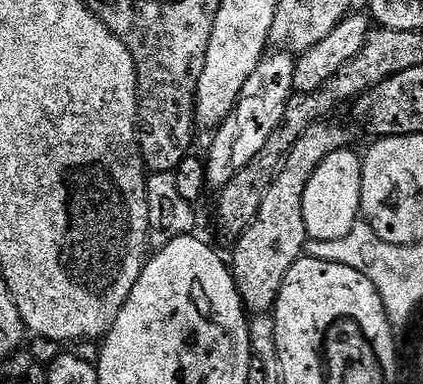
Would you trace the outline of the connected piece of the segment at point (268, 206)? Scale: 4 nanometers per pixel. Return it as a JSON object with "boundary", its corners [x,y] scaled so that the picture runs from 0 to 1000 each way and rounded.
{"boundary":[[[761,315],[738,326],[695,375],[662,430],[648,469],[634,482],[610,563],[586,596],[556,622],[558,654],[544,669],[544,701],[579,810],[598,820],[631,818],[650,799],[676,708],[721,659],[719,638],[733,622],[723,604],[721,573],[714,568],[714,510],[733,458],[775,404],[830,378],[830,349],[792,318]]]}

